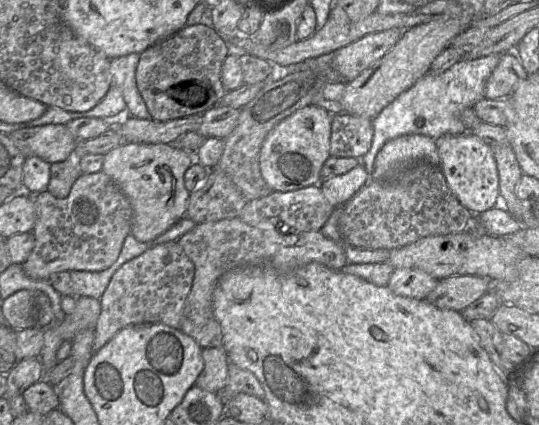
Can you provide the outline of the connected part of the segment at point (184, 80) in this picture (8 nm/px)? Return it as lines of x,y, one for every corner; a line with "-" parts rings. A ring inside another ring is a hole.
202,24
185,26
171,37
143,51
136,67
135,78
138,91
146,104
150,118
154,121
165,122
201,114
215,106
218,100
226,94
221,81
221,68
227,55
228,46
216,30
-
206,89
211,89
211,95
202,100
199,95
202,95
202,91
-
194,91
197,94
195,98
193,95
186,95

